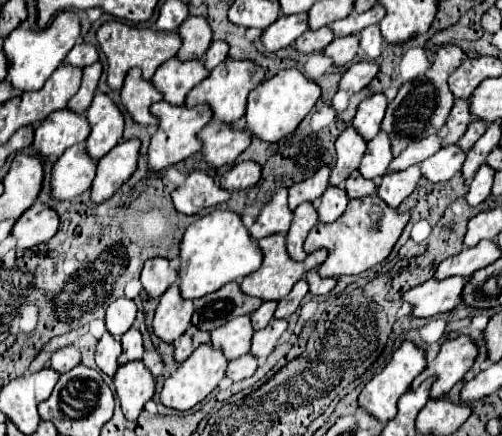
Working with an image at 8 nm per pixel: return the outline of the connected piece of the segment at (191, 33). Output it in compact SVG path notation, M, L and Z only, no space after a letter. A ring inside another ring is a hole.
M190 16L182 26L178 28L178 34L182 38L182 48L178 50L178 60L198 60L208 50L212 42L212 30L204 18Z

